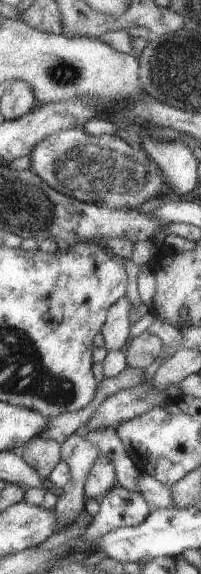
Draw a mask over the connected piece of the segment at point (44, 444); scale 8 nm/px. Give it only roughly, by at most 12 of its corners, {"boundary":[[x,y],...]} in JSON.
{"boundary":[[37,438],[24,459],[50,479],[63,459],[61,442]]}

